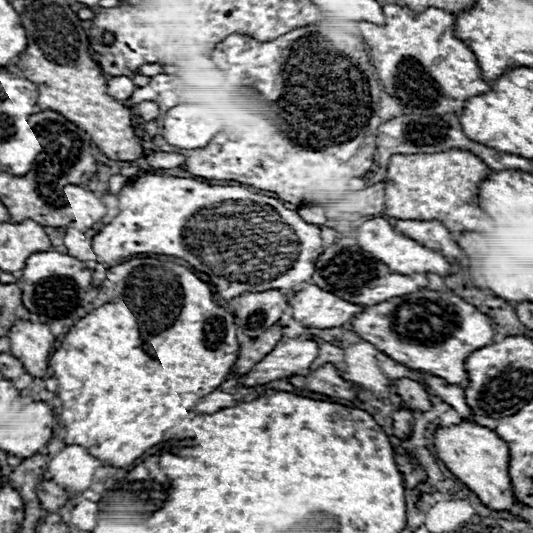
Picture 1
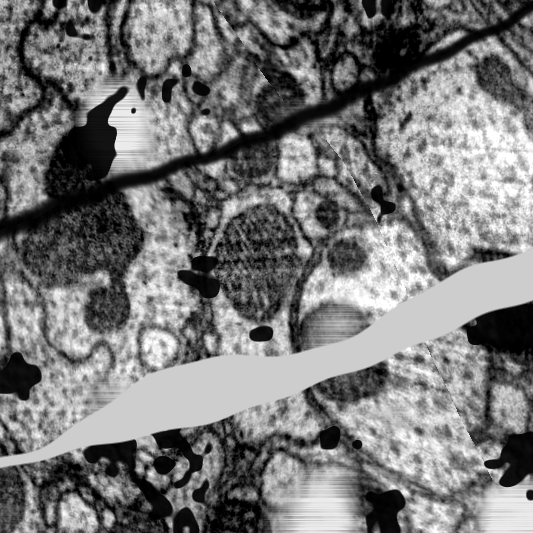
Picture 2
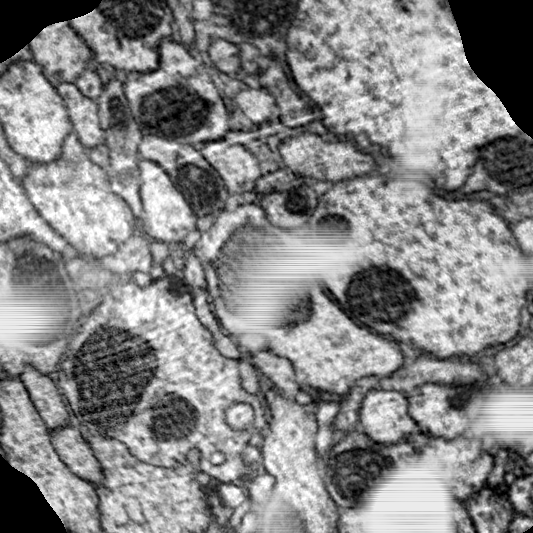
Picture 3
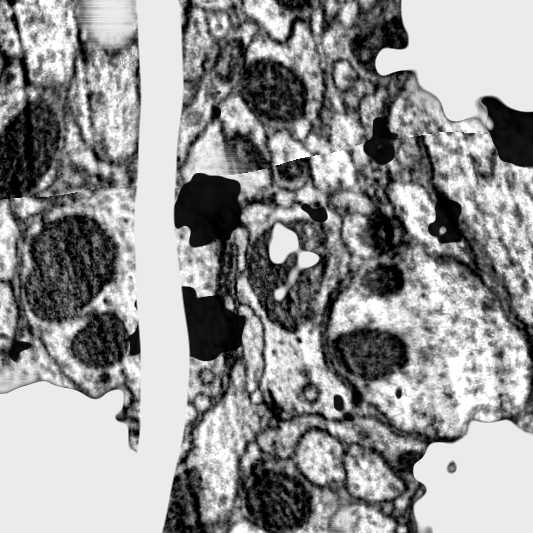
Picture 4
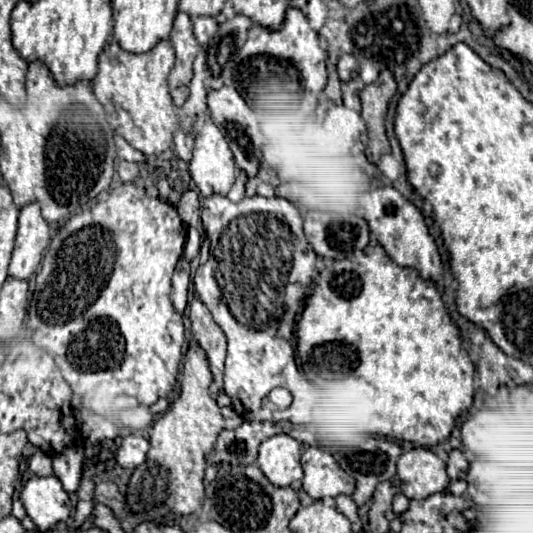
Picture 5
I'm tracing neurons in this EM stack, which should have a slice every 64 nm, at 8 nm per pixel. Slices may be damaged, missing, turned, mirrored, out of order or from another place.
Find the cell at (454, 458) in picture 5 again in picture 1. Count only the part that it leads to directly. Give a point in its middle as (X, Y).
(10, 368)

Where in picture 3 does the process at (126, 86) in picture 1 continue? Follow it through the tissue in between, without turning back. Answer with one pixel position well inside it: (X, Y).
(260, 488)

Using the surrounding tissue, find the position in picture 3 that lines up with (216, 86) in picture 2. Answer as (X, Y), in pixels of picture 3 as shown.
(112, 135)

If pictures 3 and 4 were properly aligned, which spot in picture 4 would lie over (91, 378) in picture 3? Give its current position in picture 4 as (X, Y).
(54, 256)

